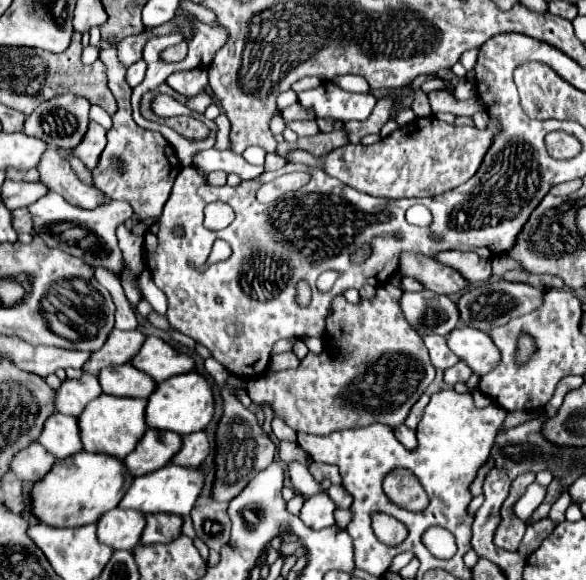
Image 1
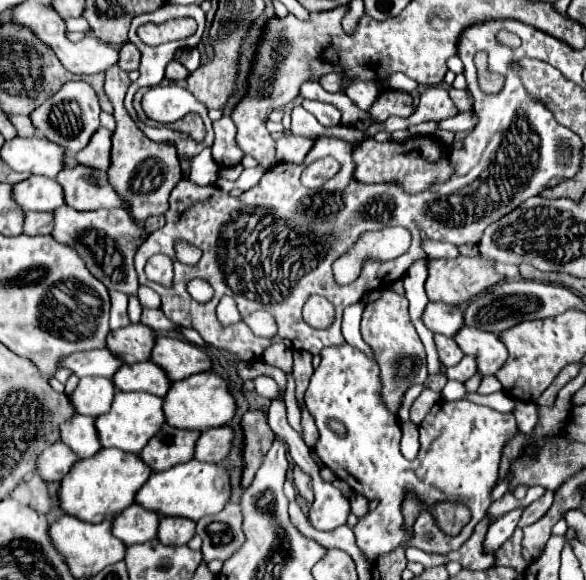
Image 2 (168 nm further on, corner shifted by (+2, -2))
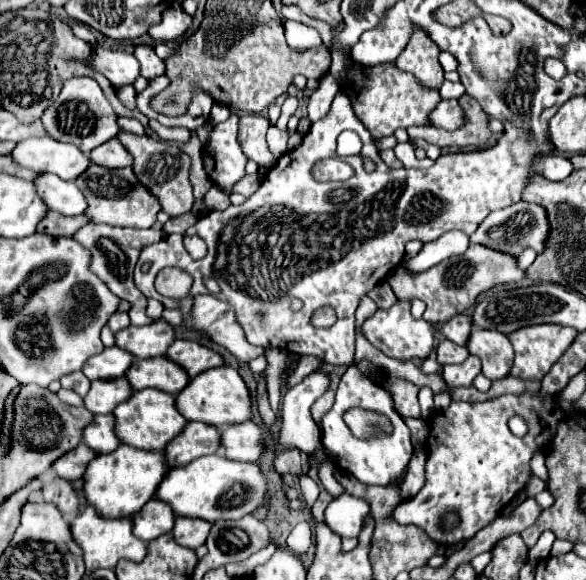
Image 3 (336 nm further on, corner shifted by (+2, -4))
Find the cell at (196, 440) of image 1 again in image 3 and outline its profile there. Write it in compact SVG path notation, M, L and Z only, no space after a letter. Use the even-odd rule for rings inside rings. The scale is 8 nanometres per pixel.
M245 421L239 425L227 425L221 437L221 453L233 461L259 461L265 451L263 429Z

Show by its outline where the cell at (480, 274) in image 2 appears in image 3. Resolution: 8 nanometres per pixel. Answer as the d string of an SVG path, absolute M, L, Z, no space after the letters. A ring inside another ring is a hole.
M469 243L469 249L463 255L453 255L421 273L410 273L402 265L398 266L386 277L387 283L398 300L421 299L427 305L423 319L429 323L449 321L453 315L459 315L469 307L473 307L475 299L483 291L501 283L521 281L525 277L525 271L519 269L517 265L517 257L511 257L507 253L497 253L495 249L487 249L485 245L475 245L475 243Z

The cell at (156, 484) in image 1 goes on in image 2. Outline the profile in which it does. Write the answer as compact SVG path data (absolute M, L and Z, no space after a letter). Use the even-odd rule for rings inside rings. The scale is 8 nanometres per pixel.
M191 459L167 471L153 473L147 479L147 483L137 491L135 501L141 507L147 507L149 511L159 511L159 515L165 515L165 517L177 515L177 517L199 521L205 515L215 515L229 501L227 469L221 465L201 463L197 459Z

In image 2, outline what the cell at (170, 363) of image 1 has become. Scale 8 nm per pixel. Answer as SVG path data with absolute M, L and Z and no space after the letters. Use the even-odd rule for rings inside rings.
M159 337L149 361L157 363L171 381L211 369L209 355L181 337Z

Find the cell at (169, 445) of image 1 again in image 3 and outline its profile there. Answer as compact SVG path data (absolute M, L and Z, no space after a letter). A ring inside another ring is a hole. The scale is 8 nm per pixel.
M189 423L179 437L175 437L171 443L167 443L167 463L171 467L175 465L187 465L203 455L211 455L219 449L219 429L207 423Z

